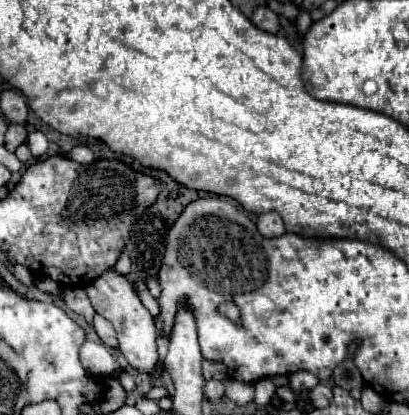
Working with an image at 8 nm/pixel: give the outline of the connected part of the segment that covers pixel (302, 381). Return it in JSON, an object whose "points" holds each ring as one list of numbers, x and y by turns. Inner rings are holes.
{"points":[[299,371,299,373,293,373,290,375,290,381,287,387,291,388,297,394,300,394,303,389,312,389,317,383,319,383,319,379,317,379,313,373]]}

